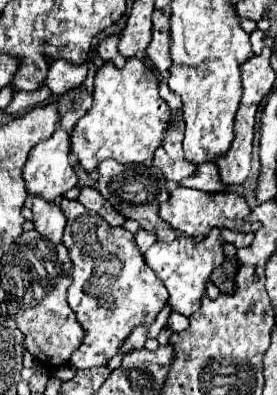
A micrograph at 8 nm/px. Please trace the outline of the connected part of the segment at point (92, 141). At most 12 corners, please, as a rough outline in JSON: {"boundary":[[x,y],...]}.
{"boundary":[[143,60],[105,62],[71,132],[87,172],[151,160],[171,110]]}

